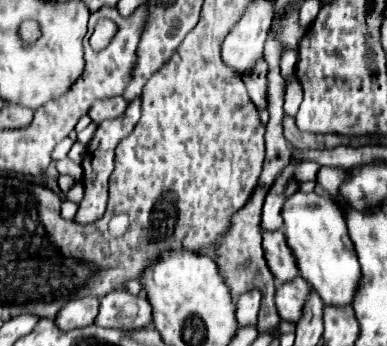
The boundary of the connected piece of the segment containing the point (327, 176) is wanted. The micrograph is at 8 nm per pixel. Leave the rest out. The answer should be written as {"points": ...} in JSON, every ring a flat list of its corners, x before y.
{"points":[[320,168,318,172,318,182,326,188,326,192,330,194,330,198,336,200,336,192,340,192,340,184,344,184,344,180,348,180,350,172,342,170,342,168]]}

